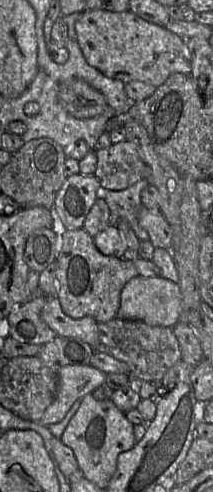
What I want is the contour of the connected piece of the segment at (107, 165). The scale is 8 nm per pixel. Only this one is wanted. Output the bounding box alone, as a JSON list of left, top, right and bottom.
[94,140,145,190]

